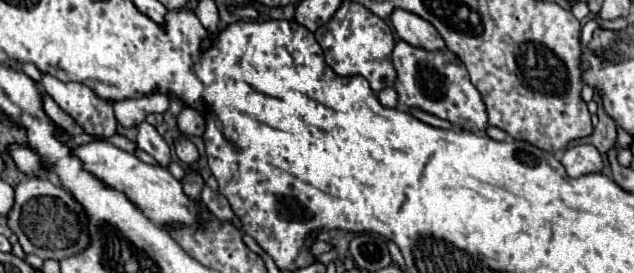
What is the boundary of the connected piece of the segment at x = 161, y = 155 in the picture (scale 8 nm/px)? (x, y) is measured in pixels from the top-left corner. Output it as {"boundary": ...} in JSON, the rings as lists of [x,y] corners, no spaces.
{"boundary":[[[140,122],[138,126],[136,126],[136,130],[138,130],[138,138],[136,138],[136,144],[138,144],[138,148],[142,148],[142,150],[146,150],[150,156],[154,156],[156,158],[156,162],[162,166],[162,168],[168,168],[168,164],[170,164],[170,148],[168,148],[168,144],[164,142],[164,138],[156,132],[156,128],[154,126],[150,126],[148,122]]]}

